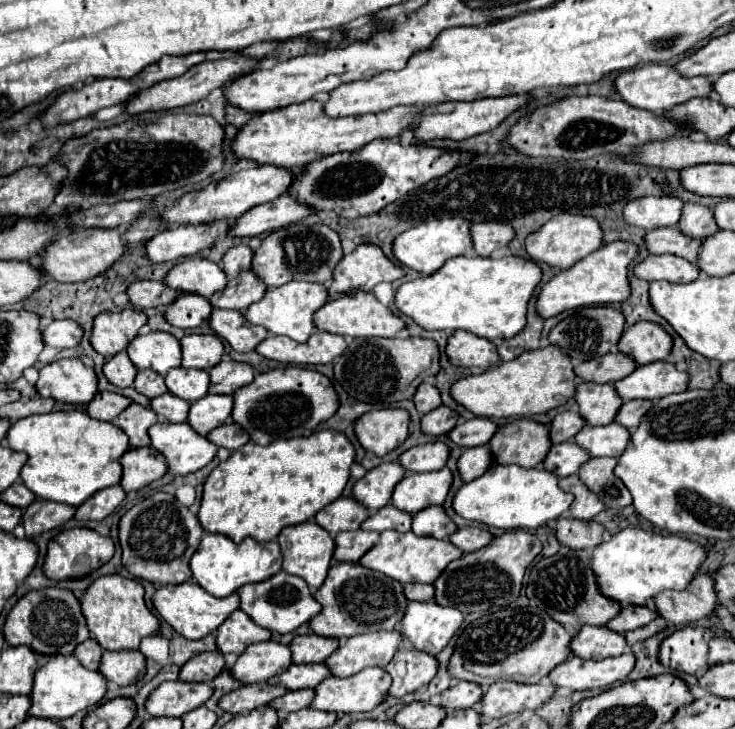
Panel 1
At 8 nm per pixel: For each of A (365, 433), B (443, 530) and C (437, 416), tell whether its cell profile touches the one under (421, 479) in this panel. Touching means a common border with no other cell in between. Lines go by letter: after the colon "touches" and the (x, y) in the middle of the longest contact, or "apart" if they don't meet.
A: apart
B: touches (426, 507)
C: apart

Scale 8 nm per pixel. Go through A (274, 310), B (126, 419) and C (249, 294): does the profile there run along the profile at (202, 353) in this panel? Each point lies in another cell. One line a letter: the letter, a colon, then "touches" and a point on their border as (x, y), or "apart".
A: apart
B: apart
C: apart

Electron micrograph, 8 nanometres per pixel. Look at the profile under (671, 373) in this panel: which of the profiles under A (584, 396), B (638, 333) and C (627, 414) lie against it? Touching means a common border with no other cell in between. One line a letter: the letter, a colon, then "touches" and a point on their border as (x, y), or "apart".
A: touches (616, 392)
B: touches (652, 362)
C: touches (637, 398)

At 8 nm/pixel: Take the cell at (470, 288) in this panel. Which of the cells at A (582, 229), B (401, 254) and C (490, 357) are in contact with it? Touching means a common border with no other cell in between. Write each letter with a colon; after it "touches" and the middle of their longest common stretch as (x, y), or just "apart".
A: touches (533, 260)
B: touches (446, 261)
C: touches (472, 333)

